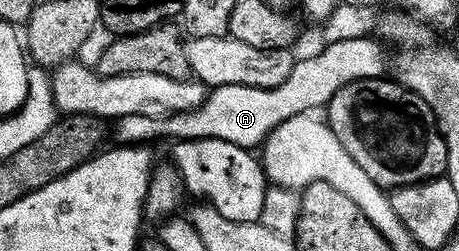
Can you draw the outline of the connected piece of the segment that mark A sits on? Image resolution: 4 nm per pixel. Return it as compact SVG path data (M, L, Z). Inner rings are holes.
M374 37L343 39L337 43L329 43L322 47L320 54L315 54L312 58L300 57L291 69L289 76L281 84L273 88L257 88L256 86L246 86L245 84L225 84L216 86L204 97L203 103L195 110L186 110L170 114L164 118L154 118L153 116L125 116L118 119L113 126L113 134L119 137L120 143L128 146L138 146L140 144L151 144L154 138L171 138L184 142L190 138L220 138L229 144L237 144L248 148L259 148L266 138L285 120L289 120L298 114L315 112L318 108L326 107L327 101L345 84L365 80L366 78L384 77L383 70L383 46L382 41L374 42Z

